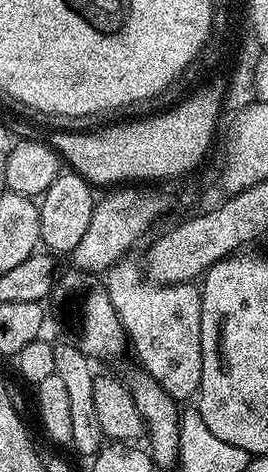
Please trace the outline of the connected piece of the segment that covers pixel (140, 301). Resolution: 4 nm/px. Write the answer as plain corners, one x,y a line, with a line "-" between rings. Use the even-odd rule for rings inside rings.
123,258
118,261
118,263
113,264
110,269
105,273
104,283
106,286
106,292
110,296
110,301
112,306
116,310
116,314
120,318
122,323
122,329
126,332
126,339
128,341
129,347
134,348
134,356
139,360
141,371
147,372
149,376
163,388
169,396
174,397
175,401
183,402
195,395
197,393
198,387
200,386
200,374
202,373
202,347
200,346
200,322
202,321
202,293
193,283
189,284
155,284
149,279
142,277
140,271
140,264
131,258

